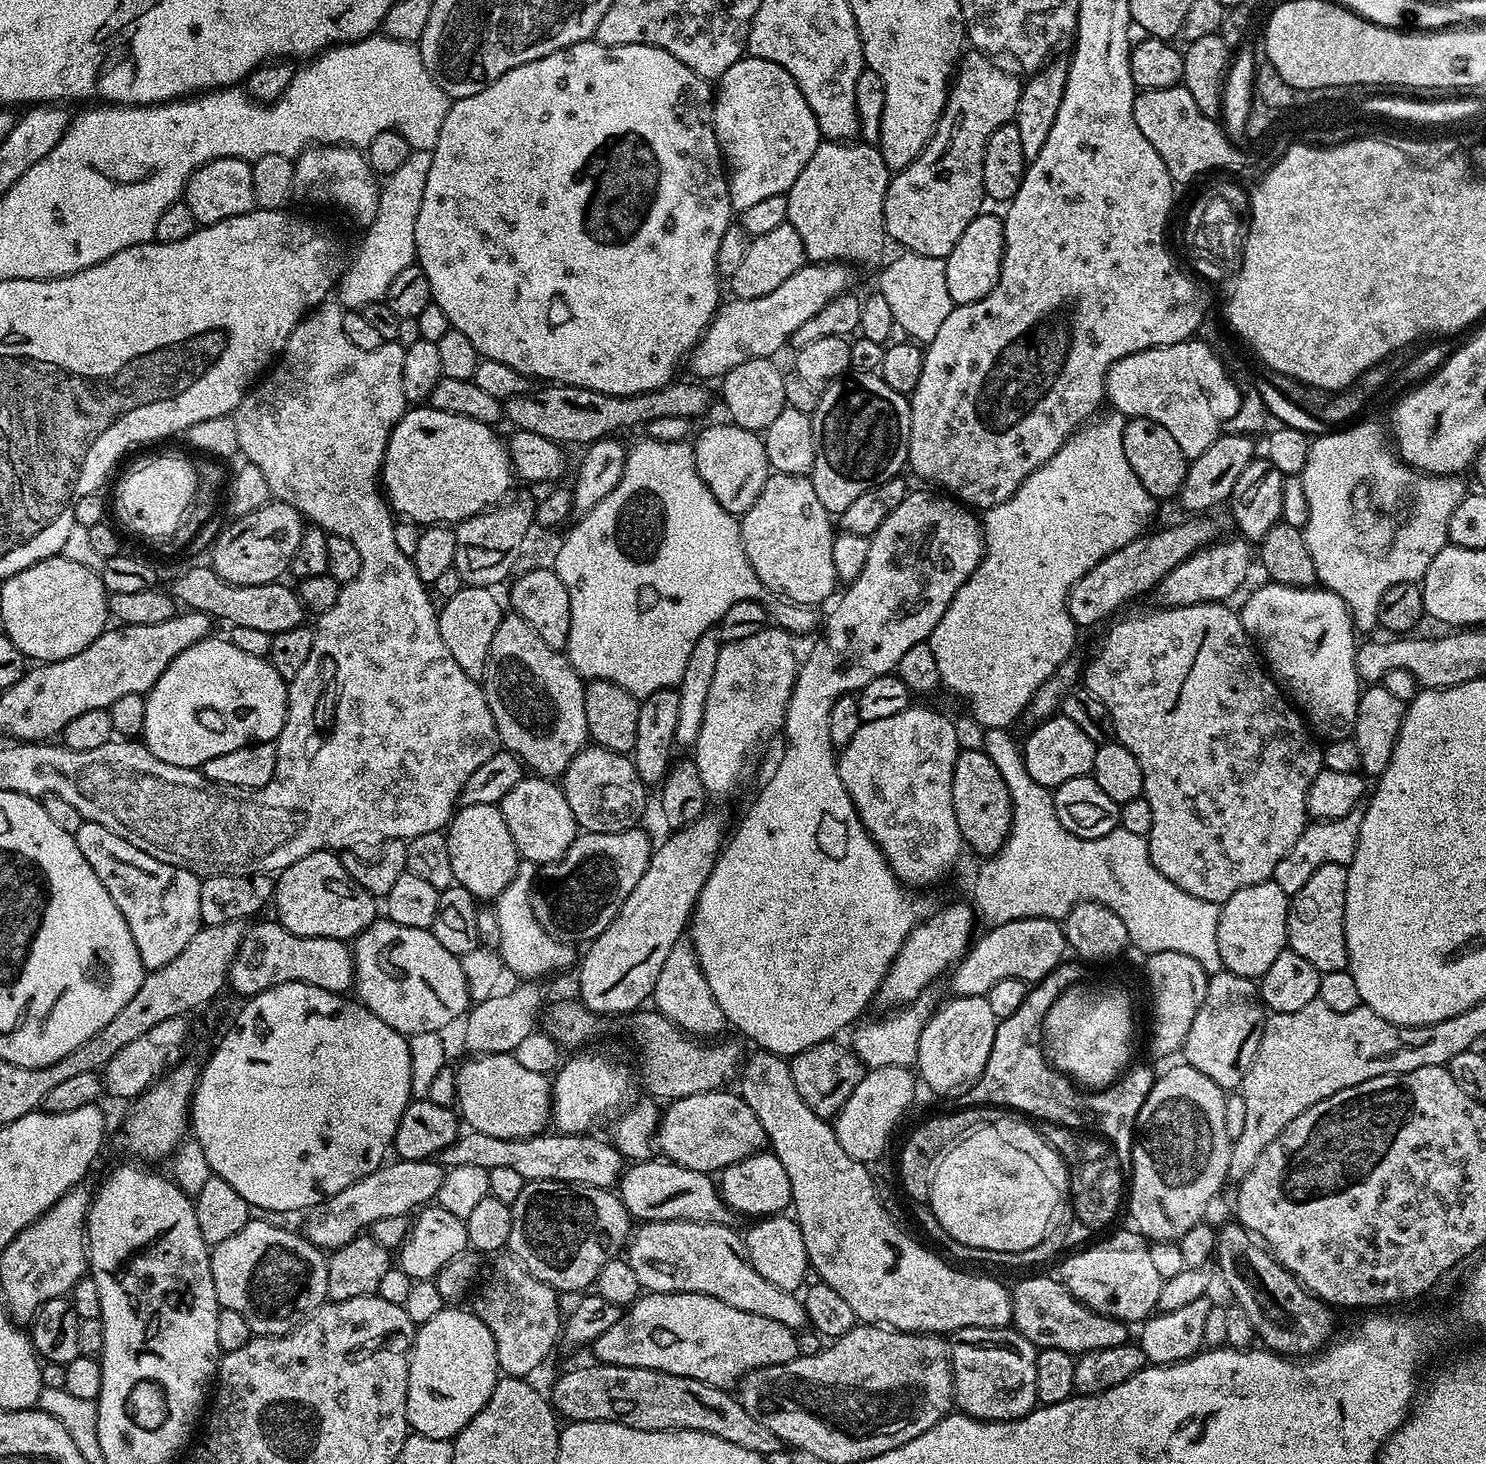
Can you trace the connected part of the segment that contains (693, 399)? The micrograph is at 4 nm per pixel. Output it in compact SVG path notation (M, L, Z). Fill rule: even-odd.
M673 382L637 396L607 396L589 388L574 388L571 384L540 386L537 392L529 390L503 401L502 412L519 431L542 434L542 438L550 438L561 446L587 446L595 440L611 437L618 428L647 426L654 418L702 415L708 408L708 392L704 389L707 387L700 382L692 383L696 384Z

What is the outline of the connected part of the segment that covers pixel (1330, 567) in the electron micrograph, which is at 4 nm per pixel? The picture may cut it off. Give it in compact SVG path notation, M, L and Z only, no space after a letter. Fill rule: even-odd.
M1353 423L1343 430L1329 431L1332 432L1329 436L1320 436L1317 440L1315 437L1309 443L1308 457L1306 458L1306 466L1302 475L1304 477L1304 486L1308 490L1306 494L1306 506L1310 506L1310 514L1308 515L1306 526L1302 531L1304 541L1306 542L1306 550L1310 550L1310 558L1314 558L1316 580L1323 587L1329 588L1334 594L1338 594L1338 598L1342 598L1342 602L1346 602L1346 606L1352 615L1353 623L1357 629L1364 630L1364 628L1373 627L1375 629L1377 627L1378 602L1382 598L1382 594L1386 594L1386 590L1390 590L1390 586L1398 586L1402 582L1414 584L1423 581L1430 562L1434 562L1436 555L1442 549L1448 547L1449 542L1446 535L1446 525L1450 522L1450 514L1458 507L1458 502L1462 502L1462 498L1466 495L1466 487L1464 488L1463 482L1460 481L1463 479L1459 475L1433 476L1427 472L1420 472L1418 469L1410 467L1394 451L1385 429L1383 432L1376 424L1360 423Z

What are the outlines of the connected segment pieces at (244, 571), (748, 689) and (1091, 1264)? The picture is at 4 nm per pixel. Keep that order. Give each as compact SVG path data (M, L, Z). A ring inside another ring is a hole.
M273 499L258 510L223 525L210 547L210 566L223 580L238 586L275 584L283 577L280 576L283 572L291 569L305 527L306 521L297 508Z
M766 626L750 638L738 638L727 641L718 654L718 666L714 669L714 678L710 678L710 694L706 694L706 710L702 714L702 730L694 745L694 762L702 778L705 793L724 796L736 788L740 775L744 772L744 763L748 755L763 742L767 736L781 731L784 715L790 702L792 687L796 681L798 656L792 649L794 637L785 628Z
M1135 1230L1116 1232L1066 1257L1059 1279L1068 1293L1090 1310L1115 1320L1143 1322L1153 1315L1162 1283L1148 1246L1149 1241Z

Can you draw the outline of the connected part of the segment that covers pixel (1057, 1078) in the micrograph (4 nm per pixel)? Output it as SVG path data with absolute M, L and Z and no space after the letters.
M1061 962L1057 968L1050 970L1050 974L1046 974L1046 978L1035 981L1029 987L1026 1002L1022 1002L1022 1006L1018 1006L1010 1018L997 1023L994 1046L990 1046L990 1058L986 1058L986 1070L982 1070L982 1078L978 1078L976 1085L962 1097L963 1107L997 1104L1000 1108L1017 1108L1020 1112L1028 1112L1032 1108L1032 1088L1048 1100L1064 1100L1071 1094L1073 1081L1063 1072L1057 1071L1051 1063L1043 1062L1032 1072L1032 1052L1039 1053L1044 1042L1044 1015L1064 989L1079 985L1084 980L1085 965L1080 962L1068 963Z

